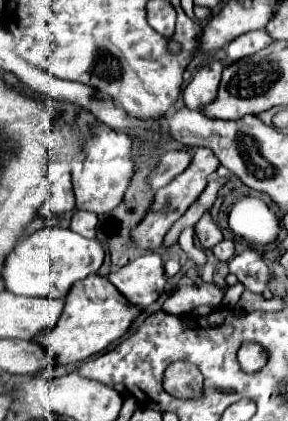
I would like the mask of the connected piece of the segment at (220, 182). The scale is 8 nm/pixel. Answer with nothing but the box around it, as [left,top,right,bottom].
[163,177,228,248]

